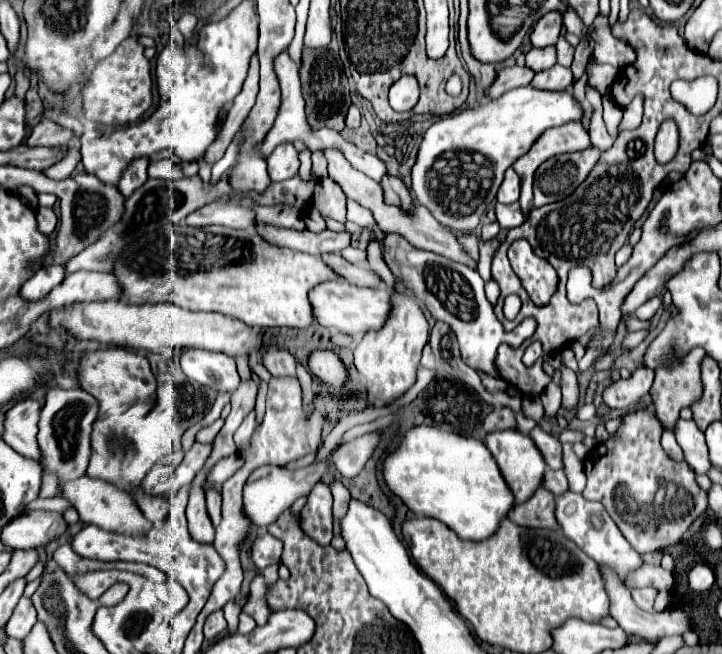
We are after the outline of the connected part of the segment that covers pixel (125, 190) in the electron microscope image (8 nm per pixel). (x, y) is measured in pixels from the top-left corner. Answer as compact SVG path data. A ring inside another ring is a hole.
M135 159L135 163L131 163L131 167L127 167L127 171L123 173L123 179L119 181L119 191L123 197L131 197L135 189L139 189L148 179L147 169L149 159Z

